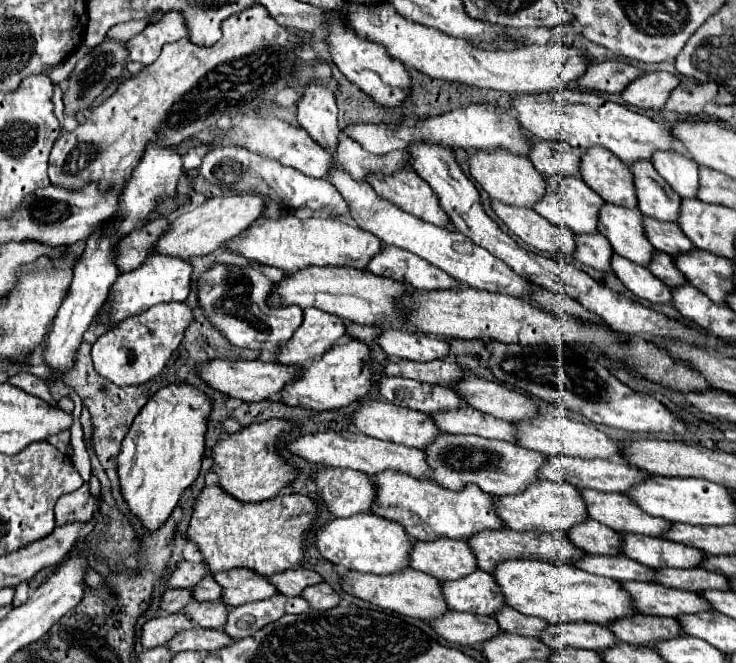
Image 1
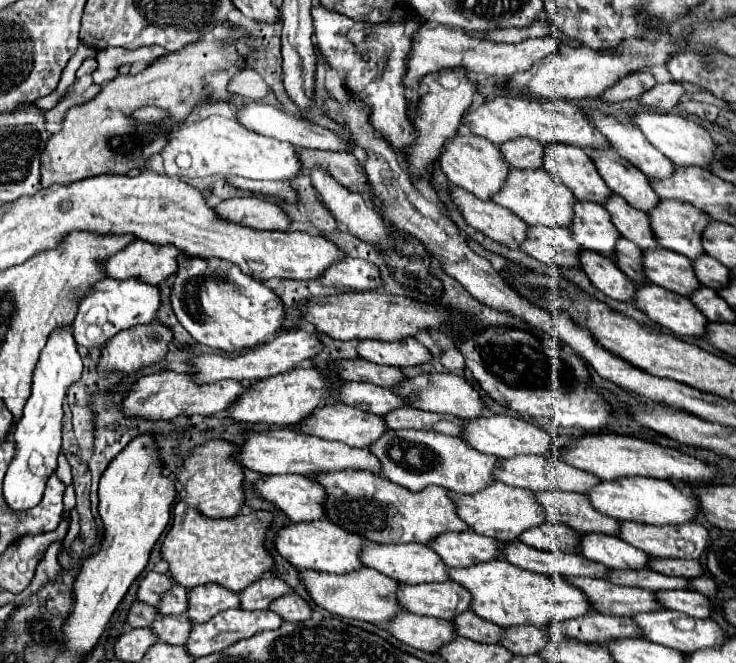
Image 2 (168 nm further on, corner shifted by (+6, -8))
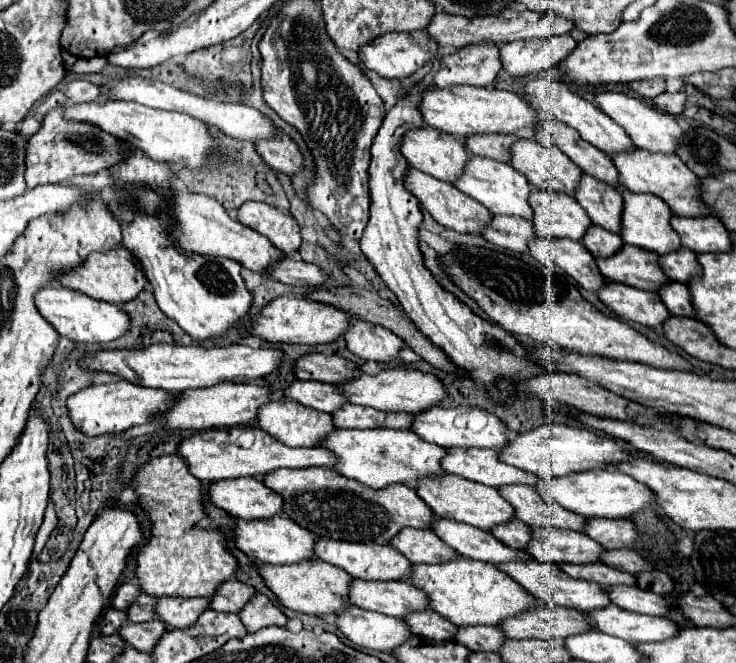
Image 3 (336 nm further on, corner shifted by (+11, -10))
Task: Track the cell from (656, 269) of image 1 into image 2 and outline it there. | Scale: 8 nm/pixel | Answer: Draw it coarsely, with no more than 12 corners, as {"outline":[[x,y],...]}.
{"outline":[[625,237],[615,243],[613,261],[633,283],[641,275],[641,249]]}

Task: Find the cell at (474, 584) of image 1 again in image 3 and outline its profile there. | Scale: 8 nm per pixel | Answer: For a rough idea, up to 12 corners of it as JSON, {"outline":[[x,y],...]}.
{"outline":[[354,579],[350,603],[404,619],[424,591],[404,581]]}

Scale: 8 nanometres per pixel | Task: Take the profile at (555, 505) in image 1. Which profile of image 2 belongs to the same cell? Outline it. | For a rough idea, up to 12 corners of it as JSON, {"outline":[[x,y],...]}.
{"outline":[[499,481],[453,495],[475,533],[515,541],[545,523],[531,491]]}

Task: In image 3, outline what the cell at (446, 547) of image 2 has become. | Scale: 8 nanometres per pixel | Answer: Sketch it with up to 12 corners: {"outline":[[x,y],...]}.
{"outline":[[406,527],[390,541],[412,563],[448,563],[452,551],[432,529]]}

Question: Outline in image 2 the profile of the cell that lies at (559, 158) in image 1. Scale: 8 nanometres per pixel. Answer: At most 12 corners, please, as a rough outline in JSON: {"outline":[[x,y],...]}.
{"outline":[[529,137],[497,145],[515,169],[539,169],[545,147]]}

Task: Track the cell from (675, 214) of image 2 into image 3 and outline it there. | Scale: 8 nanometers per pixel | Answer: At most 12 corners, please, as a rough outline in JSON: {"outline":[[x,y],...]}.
{"outline":[[622,191],[622,241],[678,251],[674,213],[660,197]]}

